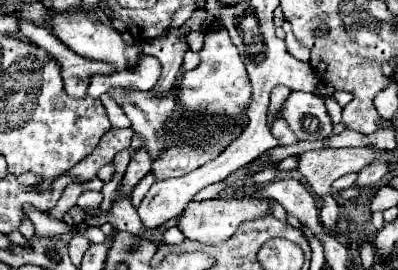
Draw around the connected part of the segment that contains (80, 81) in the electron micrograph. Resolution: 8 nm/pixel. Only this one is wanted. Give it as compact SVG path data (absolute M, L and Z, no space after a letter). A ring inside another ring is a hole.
M18 20L18 28L28 40L36 42L40 48L44 48L50 56L54 56L62 64L64 90L74 98L80 98L87 93L88 78L92 74L114 74L114 70L116 70L110 64L92 62L92 60L76 56L74 52L70 52L68 46L58 42L52 32L44 32L46 30L44 26L36 26L36 24L28 24L24 20Z

